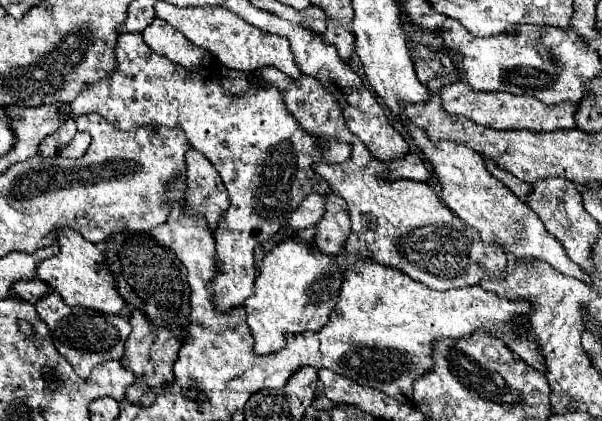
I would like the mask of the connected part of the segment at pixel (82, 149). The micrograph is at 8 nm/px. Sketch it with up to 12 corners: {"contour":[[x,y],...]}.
{"contour":[[76,132],[70,144],[62,144],[58,154],[82,158],[90,146],[90,134]]}

